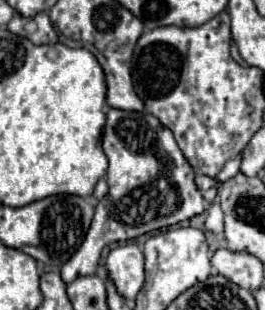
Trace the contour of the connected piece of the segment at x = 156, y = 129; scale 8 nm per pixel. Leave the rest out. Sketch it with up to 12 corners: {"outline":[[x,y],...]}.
{"outline":[[107,110],[109,194],[65,284],[103,246],[205,210],[193,168],[153,114]]}

